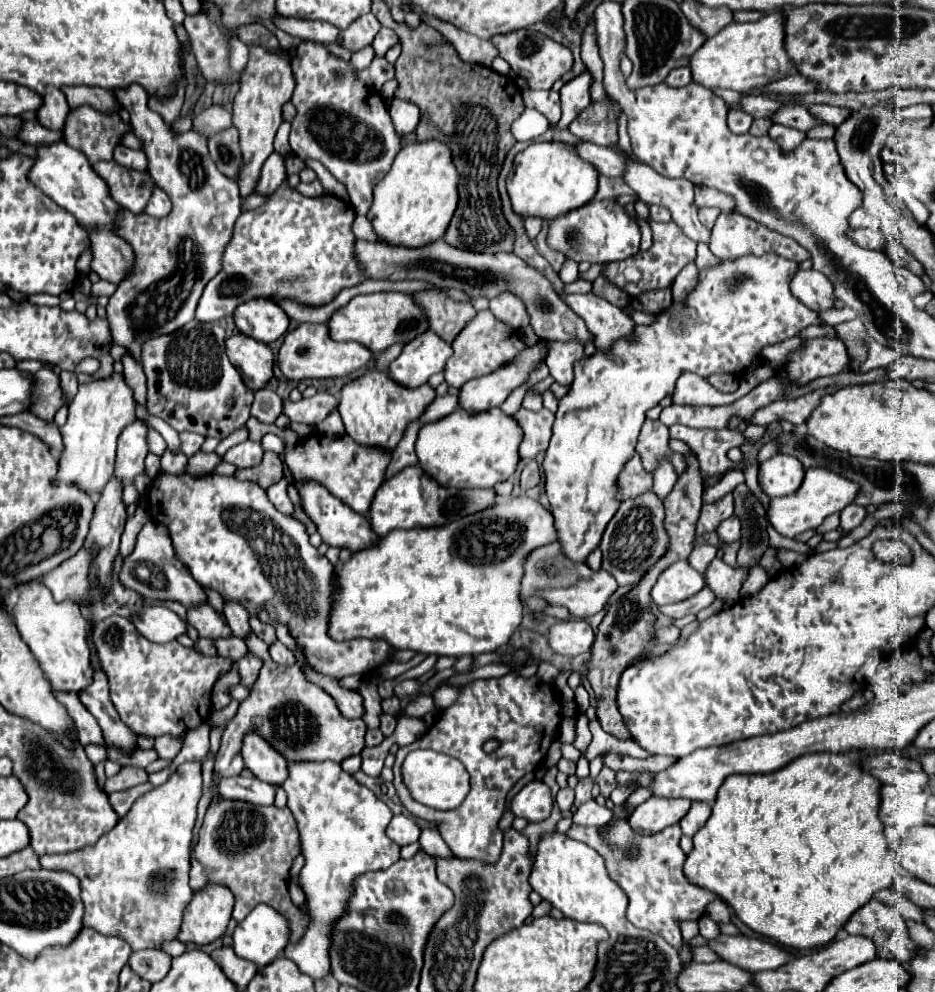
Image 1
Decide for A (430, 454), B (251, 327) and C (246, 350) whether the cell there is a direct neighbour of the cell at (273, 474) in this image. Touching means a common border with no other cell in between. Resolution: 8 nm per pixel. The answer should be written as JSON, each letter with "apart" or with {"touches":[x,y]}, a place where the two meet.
{"A":"apart","B":"apart","C":"apart"}

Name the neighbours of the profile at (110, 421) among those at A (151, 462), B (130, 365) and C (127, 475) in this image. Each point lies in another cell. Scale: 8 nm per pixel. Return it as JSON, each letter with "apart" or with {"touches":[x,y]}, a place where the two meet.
{"A":"apart","B":{"touches":[130,387]},"C":{"touches":[116,446]}}

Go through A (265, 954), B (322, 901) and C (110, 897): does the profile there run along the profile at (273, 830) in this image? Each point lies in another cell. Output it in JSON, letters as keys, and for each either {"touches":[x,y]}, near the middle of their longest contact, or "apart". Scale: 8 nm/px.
{"A":{"touches":[275,909]},"B":{"touches":[296,827]},"C":{"touches":[188,872]}}

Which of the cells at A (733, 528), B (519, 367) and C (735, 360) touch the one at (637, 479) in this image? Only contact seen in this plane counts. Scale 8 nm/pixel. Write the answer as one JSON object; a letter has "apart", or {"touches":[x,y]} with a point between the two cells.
{"A":"apart","B":"apart","C":{"touches":[619,476]}}

